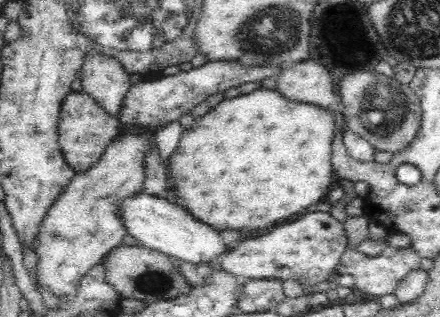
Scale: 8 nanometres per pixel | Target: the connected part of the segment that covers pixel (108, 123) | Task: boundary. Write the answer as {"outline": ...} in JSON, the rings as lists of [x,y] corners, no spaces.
{"outline":[[[69,92],[63,100],[58,123],[58,142],[64,160],[79,173],[89,169],[103,155],[106,147],[119,133],[120,121],[97,104],[93,96],[85,92]]]}

